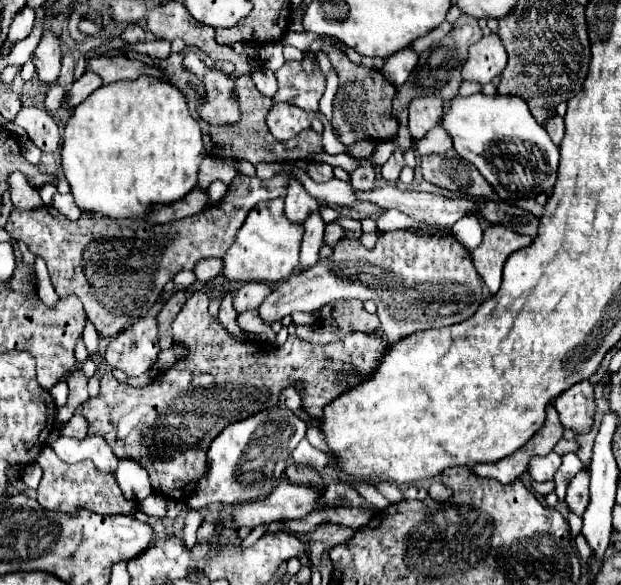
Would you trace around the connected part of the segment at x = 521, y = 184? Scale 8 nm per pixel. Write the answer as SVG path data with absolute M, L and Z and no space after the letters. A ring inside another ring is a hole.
M473 94L467 98L453 98L449 112L443 114L441 126L449 132L453 138L453 146L471 164L477 166L477 170L487 178L487 182L495 188L501 200L517 200L517 198L535 198L537 194L549 194L553 190L553 184L557 180L557 166L559 166L559 148L549 138L547 130L537 124L533 114L529 112L527 102L519 96L485 96L485 94Z

